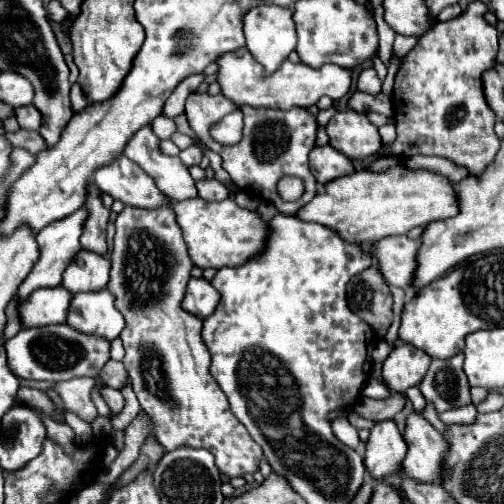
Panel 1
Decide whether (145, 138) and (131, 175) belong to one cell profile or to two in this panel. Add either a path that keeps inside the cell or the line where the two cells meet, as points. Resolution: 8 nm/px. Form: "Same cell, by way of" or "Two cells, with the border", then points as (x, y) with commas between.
Two cells, with the border (124, 154), (128, 159), (137, 163), (137, 166), (140, 166), (141, 170), (144, 170), (145, 174), (148, 174), (149, 178), (151, 178)

